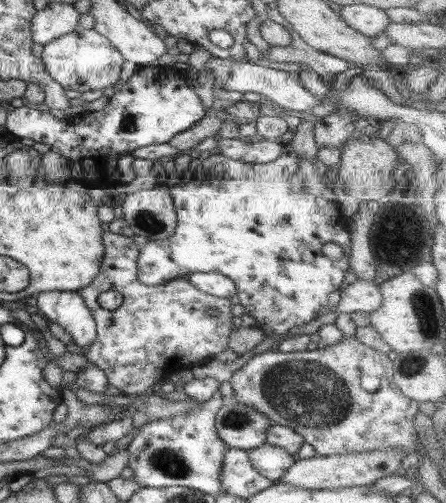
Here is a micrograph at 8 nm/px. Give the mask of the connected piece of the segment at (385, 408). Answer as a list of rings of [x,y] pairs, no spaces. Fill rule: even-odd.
[[[353,336],[342,337],[336,345],[325,346],[324,349],[315,349],[313,351],[292,351],[288,353],[280,353],[277,350],[267,350],[260,355],[254,355],[249,361],[246,362],[238,371],[232,374],[229,380],[234,393],[232,403],[242,404],[248,408],[256,410],[262,414],[267,421],[281,426],[286,426],[292,429],[294,433],[301,435],[303,441],[310,444],[318,457],[326,457],[330,455],[346,455],[347,453],[362,453],[366,451],[376,451],[383,449],[403,449],[403,455],[406,456],[413,450],[419,450],[415,443],[417,439],[417,431],[413,421],[415,420],[416,413],[418,413],[418,403],[412,400],[409,396],[404,396],[393,384],[393,362],[389,361],[386,353],[380,350],[371,349],[371,347],[364,346],[359,343]]]

